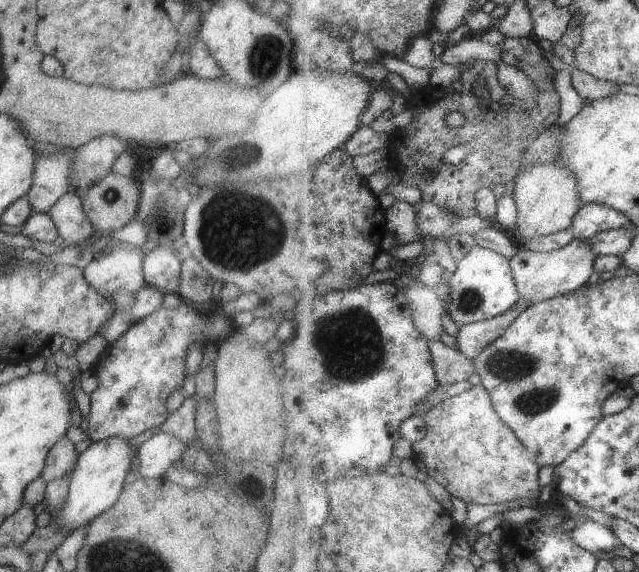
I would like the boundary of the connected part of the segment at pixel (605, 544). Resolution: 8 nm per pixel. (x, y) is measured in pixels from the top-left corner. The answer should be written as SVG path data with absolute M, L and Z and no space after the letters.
M592 520L580 522L579 525L571 531L570 536L581 547L603 555L623 544L622 539L615 530Z

